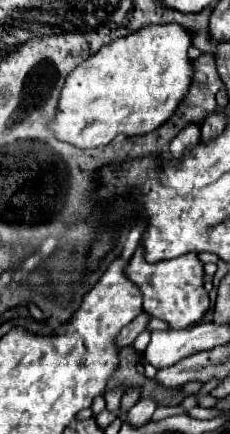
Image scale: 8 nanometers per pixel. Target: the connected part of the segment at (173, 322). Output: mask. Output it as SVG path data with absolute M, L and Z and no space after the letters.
M138 246L124 274L140 288L144 296L144 312L158 320L164 320L174 330L182 330L198 322L198 318L210 308L210 298L204 290L204 266L198 262L196 254L184 254L182 258L148 264L144 260L142 246Z

